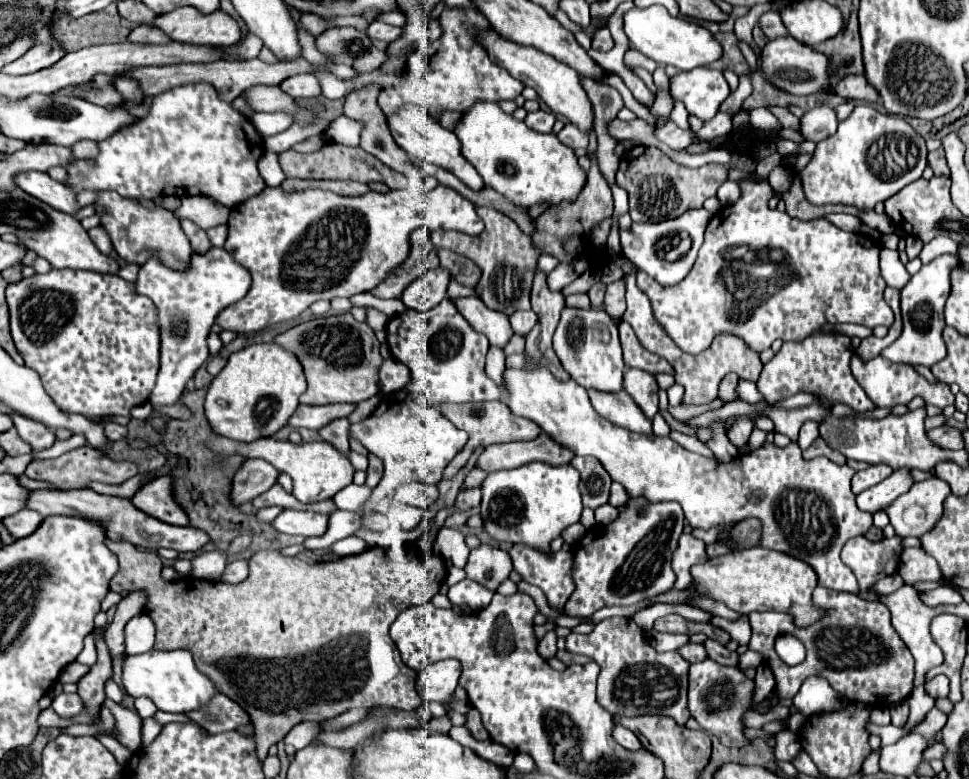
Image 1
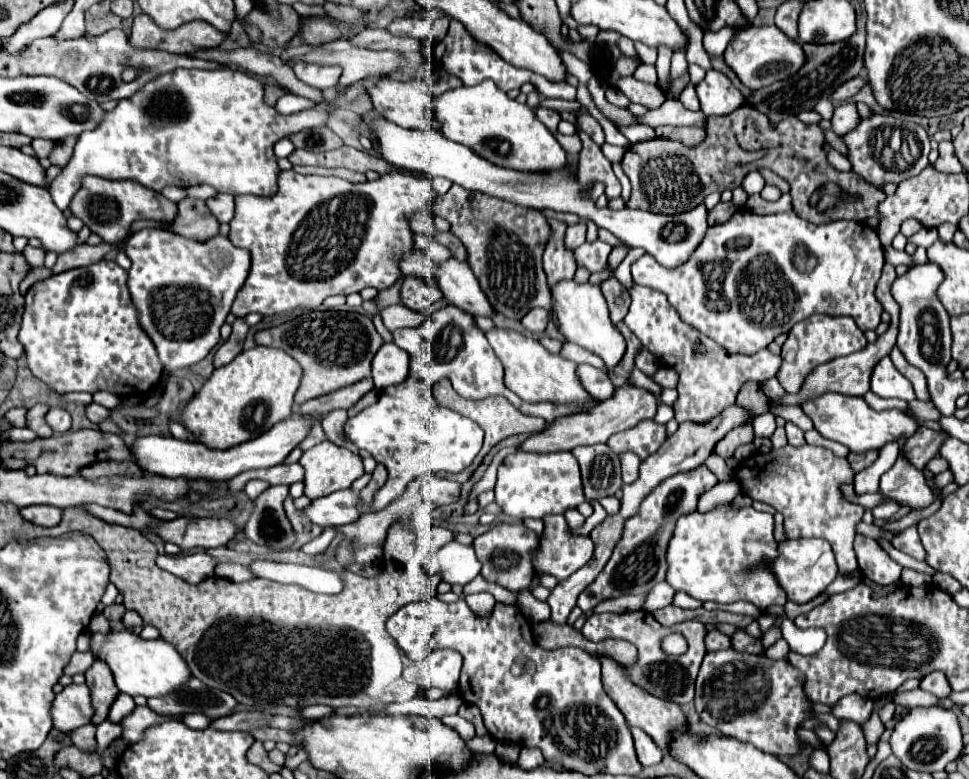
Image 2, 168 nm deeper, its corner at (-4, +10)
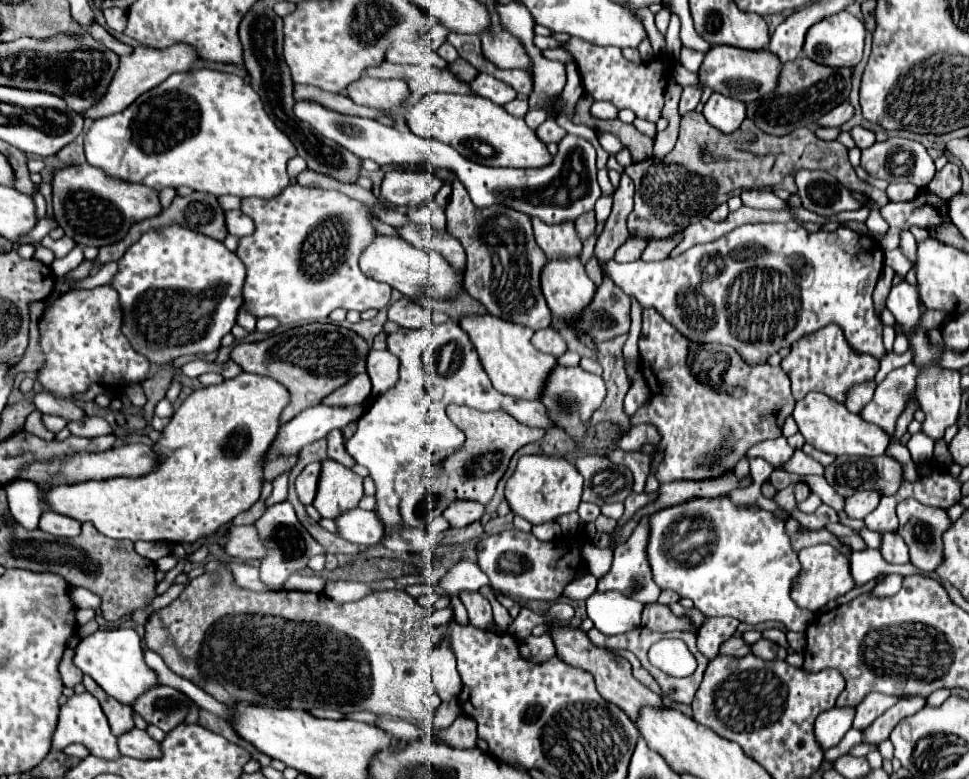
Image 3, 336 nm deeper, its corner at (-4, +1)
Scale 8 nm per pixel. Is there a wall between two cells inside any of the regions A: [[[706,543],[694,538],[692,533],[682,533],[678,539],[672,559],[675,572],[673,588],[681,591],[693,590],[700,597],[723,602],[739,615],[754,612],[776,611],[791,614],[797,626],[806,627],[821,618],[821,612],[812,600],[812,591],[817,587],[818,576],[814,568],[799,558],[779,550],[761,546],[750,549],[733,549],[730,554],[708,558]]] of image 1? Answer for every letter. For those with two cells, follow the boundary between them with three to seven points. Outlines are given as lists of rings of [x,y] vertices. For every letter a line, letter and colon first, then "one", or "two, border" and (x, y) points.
A: two, border (711, 559), (696, 564), (690, 570), (693, 579), (692, 589)

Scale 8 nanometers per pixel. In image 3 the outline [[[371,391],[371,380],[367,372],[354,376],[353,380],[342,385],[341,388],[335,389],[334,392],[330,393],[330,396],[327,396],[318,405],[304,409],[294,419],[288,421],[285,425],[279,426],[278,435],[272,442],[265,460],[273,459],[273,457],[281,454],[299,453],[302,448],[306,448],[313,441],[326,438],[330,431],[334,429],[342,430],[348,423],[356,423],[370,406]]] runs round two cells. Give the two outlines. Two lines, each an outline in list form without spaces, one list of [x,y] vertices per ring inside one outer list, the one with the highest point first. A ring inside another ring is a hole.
[[[359,373],[349,383],[330,393],[330,396],[327,396],[322,403],[332,407],[353,407],[362,404],[364,401],[370,401],[371,391],[372,385],[368,373]]]
[[[364,401],[362,404],[354,405],[353,407],[332,407],[331,405],[324,405],[320,402],[318,405],[313,405],[313,407],[309,409],[304,409],[304,411],[296,415],[294,419],[288,421],[285,425],[279,426],[278,435],[275,441],[272,442],[271,449],[268,451],[265,460],[273,459],[273,457],[281,454],[301,452],[302,448],[306,448],[313,443],[313,441],[326,438],[330,431],[334,429],[342,430],[348,423],[356,423],[359,421],[369,406],[370,401]]]

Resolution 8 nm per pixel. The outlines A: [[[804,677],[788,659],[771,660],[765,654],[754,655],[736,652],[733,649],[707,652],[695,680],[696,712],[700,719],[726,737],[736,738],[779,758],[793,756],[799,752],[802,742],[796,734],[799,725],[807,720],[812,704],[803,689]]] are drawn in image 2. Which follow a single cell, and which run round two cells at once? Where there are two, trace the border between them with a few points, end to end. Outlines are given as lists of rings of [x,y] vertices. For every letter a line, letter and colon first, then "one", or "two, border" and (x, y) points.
A: one

